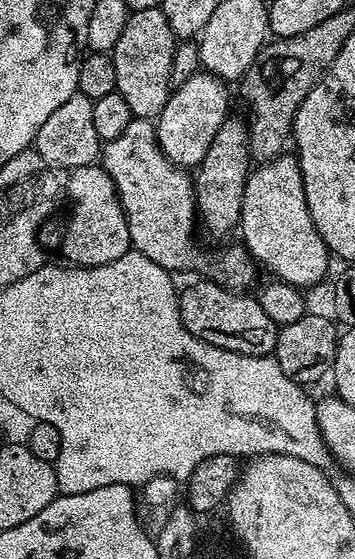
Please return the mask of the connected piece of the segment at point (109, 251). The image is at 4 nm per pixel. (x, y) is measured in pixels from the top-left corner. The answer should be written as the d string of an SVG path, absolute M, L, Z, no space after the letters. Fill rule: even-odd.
M103 165L80 166L66 178L66 194L72 197L72 215L64 230L64 254L74 266L101 266L118 260L131 247L130 228L126 224L120 194L114 180L104 171Z

